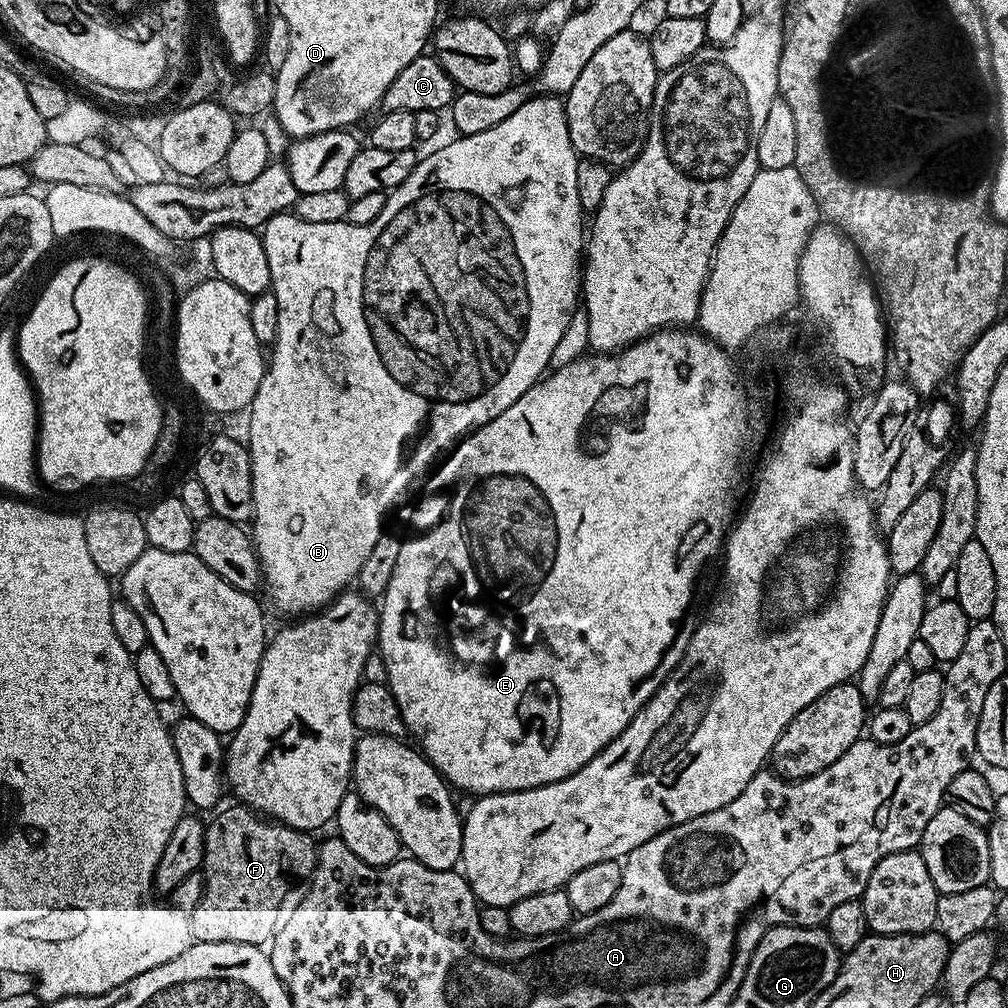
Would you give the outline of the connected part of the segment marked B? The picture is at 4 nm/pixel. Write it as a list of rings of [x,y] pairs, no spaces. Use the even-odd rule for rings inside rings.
[[[547,94],[533,95],[527,100],[506,122],[498,122],[498,126],[490,126],[490,130],[482,130],[482,134],[470,134],[455,138],[449,144],[441,146],[437,152],[432,152],[428,157],[417,159],[416,168],[402,182],[402,186],[392,189],[388,193],[386,206],[382,206],[382,214],[374,218],[369,224],[349,224],[347,219],[338,222],[306,222],[291,211],[279,212],[264,223],[262,239],[266,259],[270,266],[271,292],[278,298],[278,318],[280,319],[280,334],[276,337],[276,343],[270,348],[270,366],[265,367],[264,377],[258,386],[258,394],[250,405],[248,416],[248,440],[246,447],[250,466],[252,467],[252,518],[250,521],[250,535],[252,544],[260,559],[262,584],[268,587],[268,596],[276,608],[289,612],[289,617],[296,618],[305,610],[322,610],[330,600],[335,600],[337,595],[345,591],[346,586],[353,583],[359,574],[360,567],[366,560],[366,556],[373,549],[377,536],[386,531],[384,524],[384,512],[392,508],[416,484],[416,480],[423,481],[426,474],[433,471],[434,465],[455,445],[464,439],[465,435],[485,424],[489,418],[502,414],[504,408],[511,406],[512,401],[517,400],[521,392],[525,392],[529,384],[535,384],[537,379],[543,377],[546,372],[546,361],[552,353],[552,345],[558,342],[560,333],[568,325],[568,319],[578,308],[578,281],[582,276],[582,257],[586,252],[586,213],[584,207],[578,202],[578,159],[574,146],[570,142],[570,130],[568,119],[564,113],[564,100],[558,96]]]

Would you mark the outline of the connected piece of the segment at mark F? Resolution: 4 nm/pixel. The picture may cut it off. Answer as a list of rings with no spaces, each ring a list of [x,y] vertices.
[[[235,806],[236,808],[228,808],[221,816],[216,816],[211,821],[207,821],[204,830],[204,893],[202,894],[202,902],[198,902],[198,906],[190,914],[192,922],[192,938],[196,942],[242,942],[243,944],[267,945],[271,941],[277,927],[278,921],[281,919],[282,911],[280,907],[284,904],[284,899],[288,896],[288,891],[295,886],[299,880],[307,881],[312,875],[312,871],[316,868],[316,850],[317,841],[313,839],[309,833],[299,832],[297,828],[288,828],[284,824],[278,824],[268,818],[261,818],[257,813],[253,812],[247,806]]]

